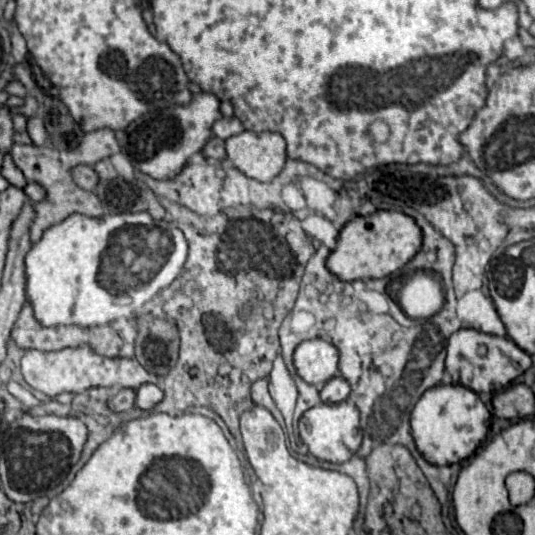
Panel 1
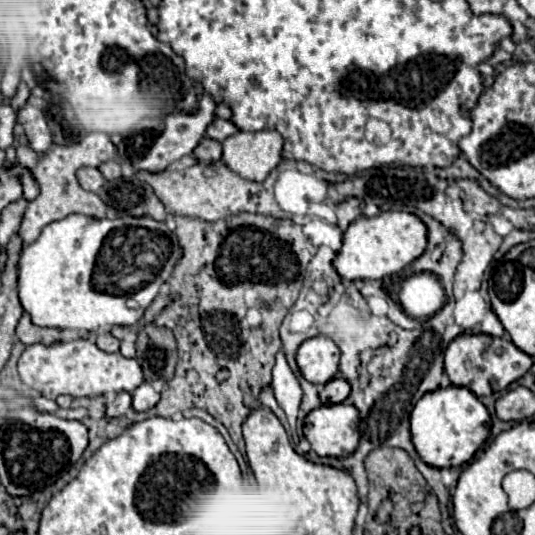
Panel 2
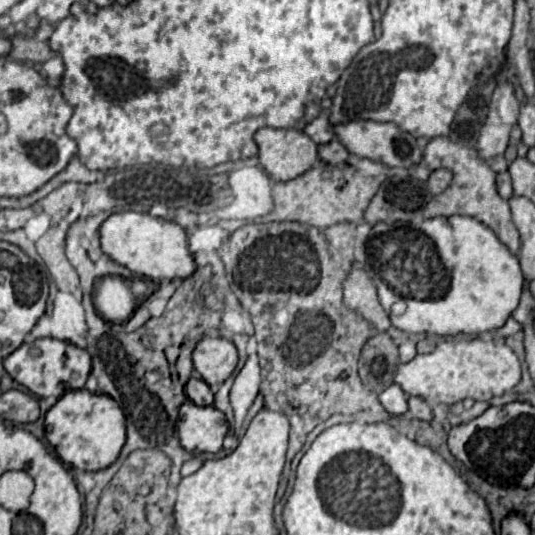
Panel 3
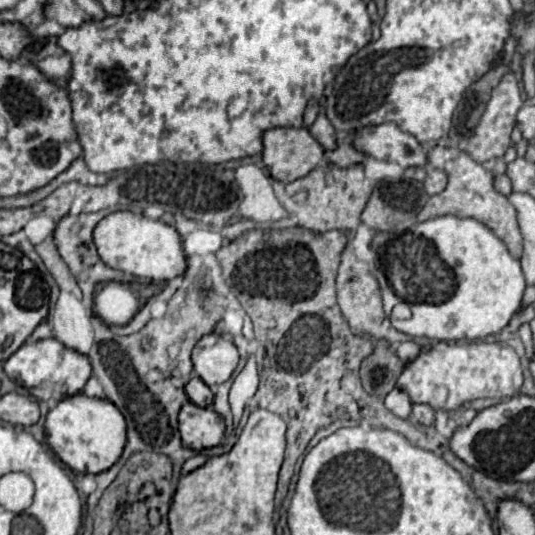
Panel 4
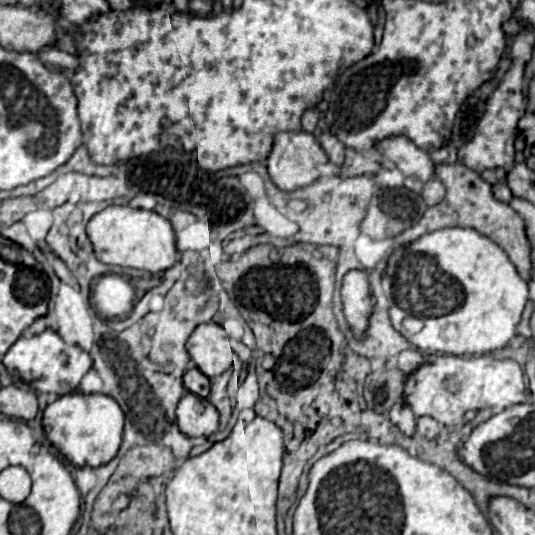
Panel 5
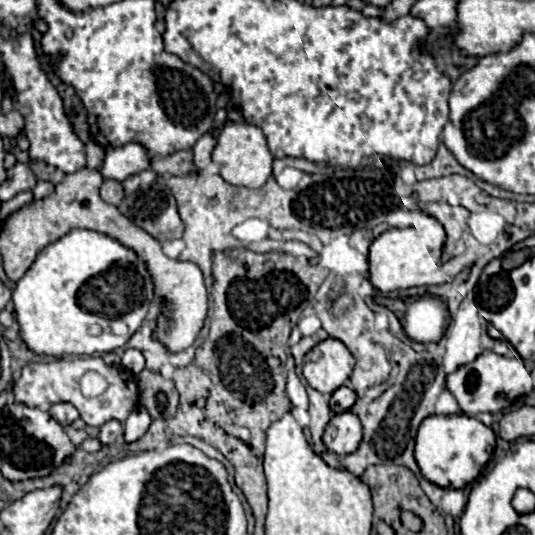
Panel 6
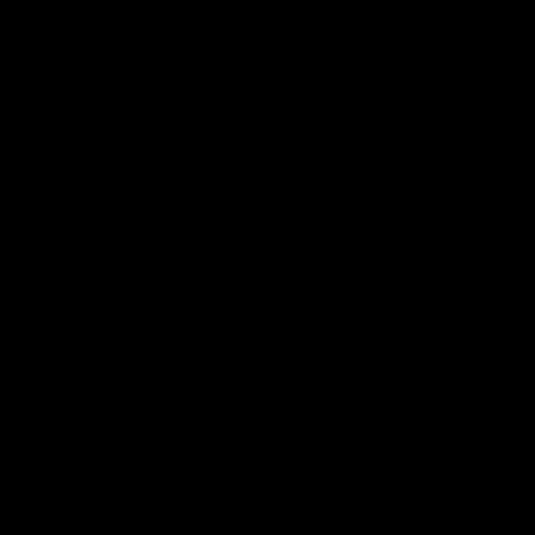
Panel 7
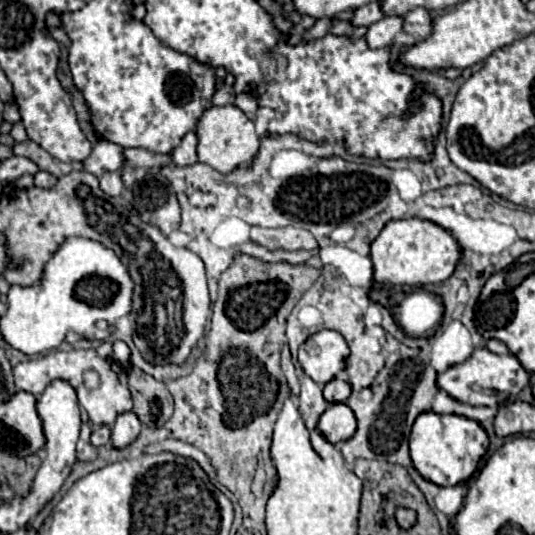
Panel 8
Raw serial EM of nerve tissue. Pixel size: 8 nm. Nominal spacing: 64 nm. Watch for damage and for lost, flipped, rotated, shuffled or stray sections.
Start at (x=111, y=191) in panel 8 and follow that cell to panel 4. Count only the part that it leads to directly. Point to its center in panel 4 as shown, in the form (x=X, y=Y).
(x=436, y=180)

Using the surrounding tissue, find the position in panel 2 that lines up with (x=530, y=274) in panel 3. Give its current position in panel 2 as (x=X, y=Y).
(x=4, y=274)

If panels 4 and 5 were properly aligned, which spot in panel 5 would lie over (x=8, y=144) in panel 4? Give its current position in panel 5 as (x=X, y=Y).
(x=6, y=135)

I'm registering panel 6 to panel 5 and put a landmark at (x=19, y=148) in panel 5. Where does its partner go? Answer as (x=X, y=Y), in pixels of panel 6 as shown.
(x=507, y=149)

